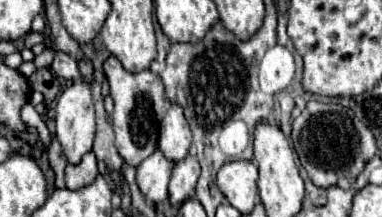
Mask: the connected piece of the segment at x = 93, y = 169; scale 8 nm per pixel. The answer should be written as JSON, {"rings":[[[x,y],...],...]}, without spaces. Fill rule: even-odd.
{"rings":[[[90,151],[82,157],[82,161],[78,165],[72,165],[72,163],[66,165],[66,187],[68,189],[80,189],[80,187],[92,183],[96,175],[98,175],[96,155]]]}

